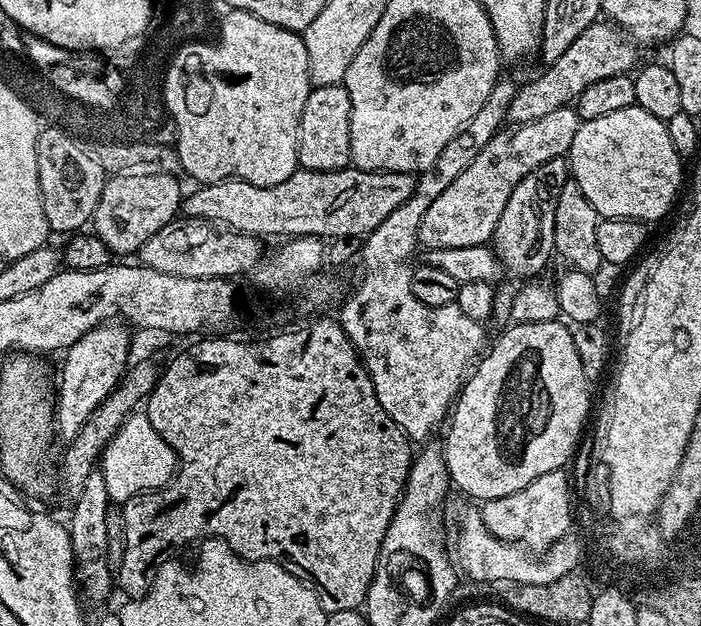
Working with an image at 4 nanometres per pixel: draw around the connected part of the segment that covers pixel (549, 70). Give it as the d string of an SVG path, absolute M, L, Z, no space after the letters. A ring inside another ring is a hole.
M591 24L586 30L582 30L582 34L578 34L578 39L560 55L558 62L547 65L543 69L545 72L534 77L529 84L521 83L517 87L513 101L510 102L507 119L512 122L533 120L542 118L542 114L551 114L559 108L575 105L586 86L591 86L602 78L631 73L637 67L636 51L637 45L615 24Z

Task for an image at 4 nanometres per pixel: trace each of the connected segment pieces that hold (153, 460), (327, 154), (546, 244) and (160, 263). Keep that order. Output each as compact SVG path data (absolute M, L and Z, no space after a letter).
M133 414L104 447L98 470L102 478L106 478L109 501L123 502L141 496L143 492L155 492L163 488L176 475L177 467L175 450L156 433L154 426L150 426L147 415Z
M331 84L330 86L313 87L311 94L306 98L306 106L302 106L302 118L298 126L298 150L296 162L300 168L309 168L319 172L329 172L346 168L352 164L350 154L350 94L344 89L343 84Z
M559 156L550 162L542 162L538 170L530 170L530 174L514 186L514 194L510 194L510 202L506 202L506 210L502 210L502 218L498 218L498 226L490 241L505 273L530 278L547 266L548 259L553 259L556 250L554 210L558 206L558 194L562 194L562 186L569 179L569 161Z
M184 216L182 222L192 233L189 237L178 239L177 225L170 223L142 244L136 256L143 267L171 276L231 279L236 278L238 274L251 273L263 259L261 246L263 243L255 236L234 231L224 224L217 225L212 221L201 222L193 216Z

